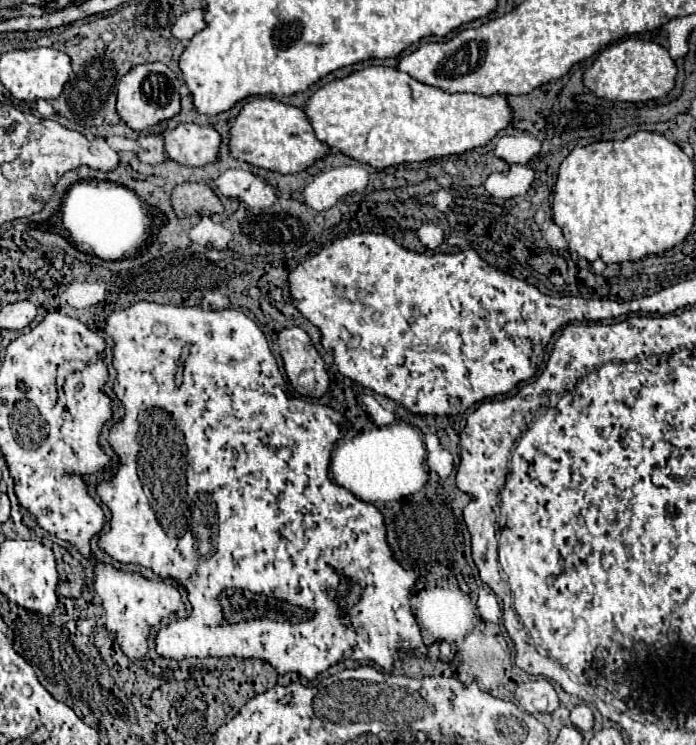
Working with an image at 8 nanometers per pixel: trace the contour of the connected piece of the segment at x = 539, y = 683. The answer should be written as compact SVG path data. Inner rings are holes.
M531 680L521 682L515 690L515 698L523 710L535 712L553 712L559 706L559 698L551 682L547 680Z

